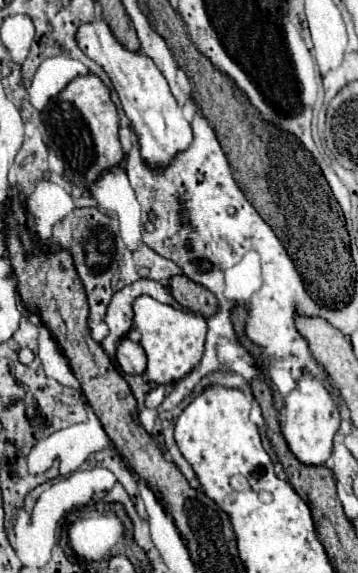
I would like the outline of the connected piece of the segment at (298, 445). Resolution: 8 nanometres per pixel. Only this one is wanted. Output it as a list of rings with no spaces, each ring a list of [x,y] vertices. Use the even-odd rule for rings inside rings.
[[[304,374],[298,386],[286,396],[286,424],[282,428],[282,436],[290,448],[290,452],[306,466],[320,466],[332,454],[332,438],[340,426],[340,412],[328,394],[328,390],[312,376]]]

